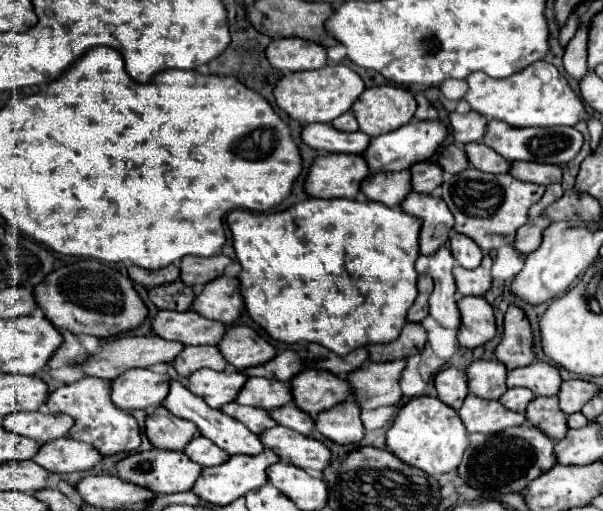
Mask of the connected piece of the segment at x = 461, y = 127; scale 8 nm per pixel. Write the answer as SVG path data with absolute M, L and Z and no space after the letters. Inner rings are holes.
M451 113L451 127L453 127L453 135L455 141L459 143L473 143L473 141L483 141L485 137L485 129L487 129L487 119L481 117L481 113L467 113L467 115L459 115L459 113Z

